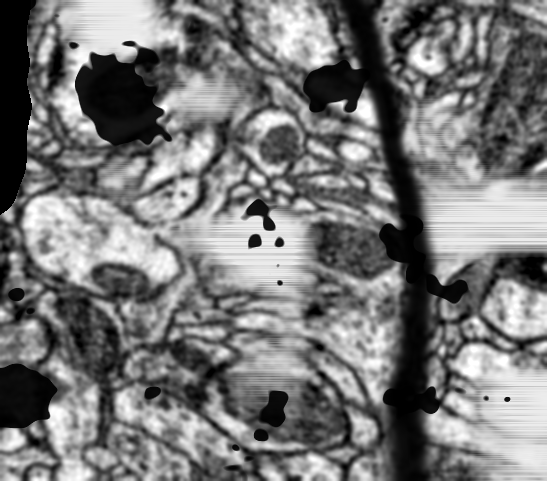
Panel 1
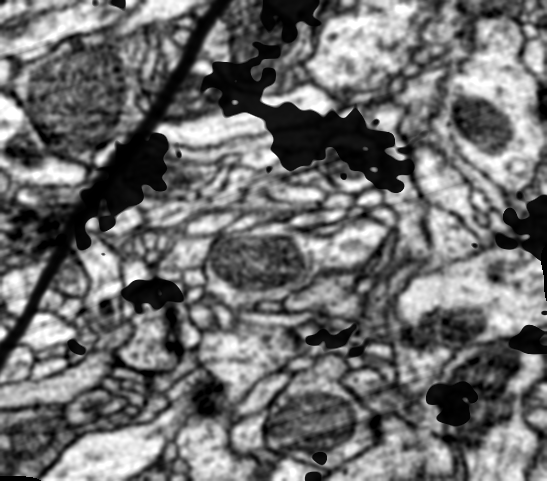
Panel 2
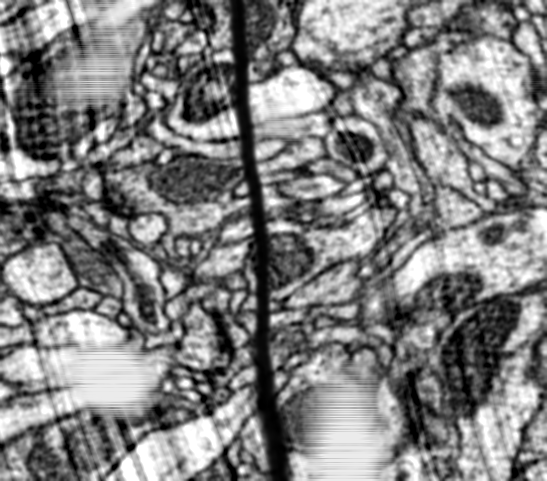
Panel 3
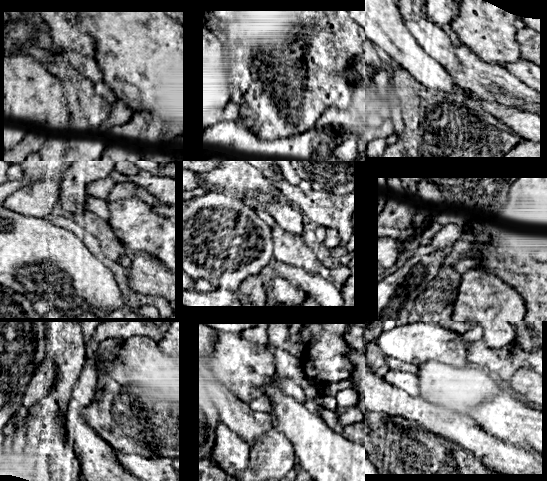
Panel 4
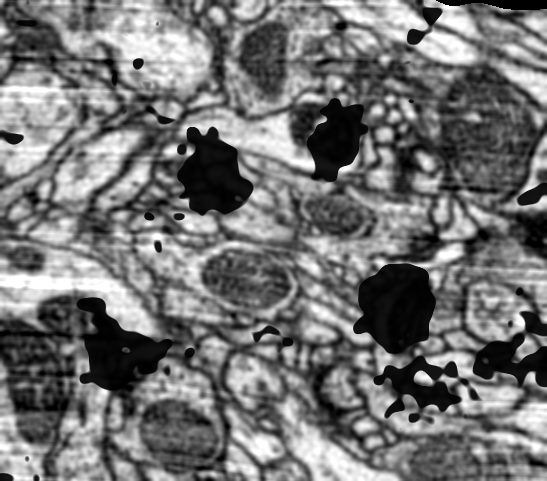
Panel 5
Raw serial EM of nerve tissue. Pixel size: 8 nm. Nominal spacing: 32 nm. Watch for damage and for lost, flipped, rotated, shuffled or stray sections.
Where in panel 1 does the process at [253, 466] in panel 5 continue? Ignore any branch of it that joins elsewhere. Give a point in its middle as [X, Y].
[365, 434]

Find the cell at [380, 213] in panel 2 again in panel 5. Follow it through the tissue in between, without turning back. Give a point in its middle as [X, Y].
[123, 215]

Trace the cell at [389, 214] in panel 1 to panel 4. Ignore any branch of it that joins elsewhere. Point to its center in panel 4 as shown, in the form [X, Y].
[285, 217]

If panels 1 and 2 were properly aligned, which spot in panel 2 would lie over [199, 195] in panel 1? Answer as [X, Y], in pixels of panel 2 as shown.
[423, 221]

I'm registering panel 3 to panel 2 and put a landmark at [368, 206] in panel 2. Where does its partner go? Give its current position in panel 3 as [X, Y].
[380, 190]

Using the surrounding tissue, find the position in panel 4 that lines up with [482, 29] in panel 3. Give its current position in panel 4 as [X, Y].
[31, 46]

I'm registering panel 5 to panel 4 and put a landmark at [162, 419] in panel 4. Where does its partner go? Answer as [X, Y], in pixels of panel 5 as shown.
[188, 433]

